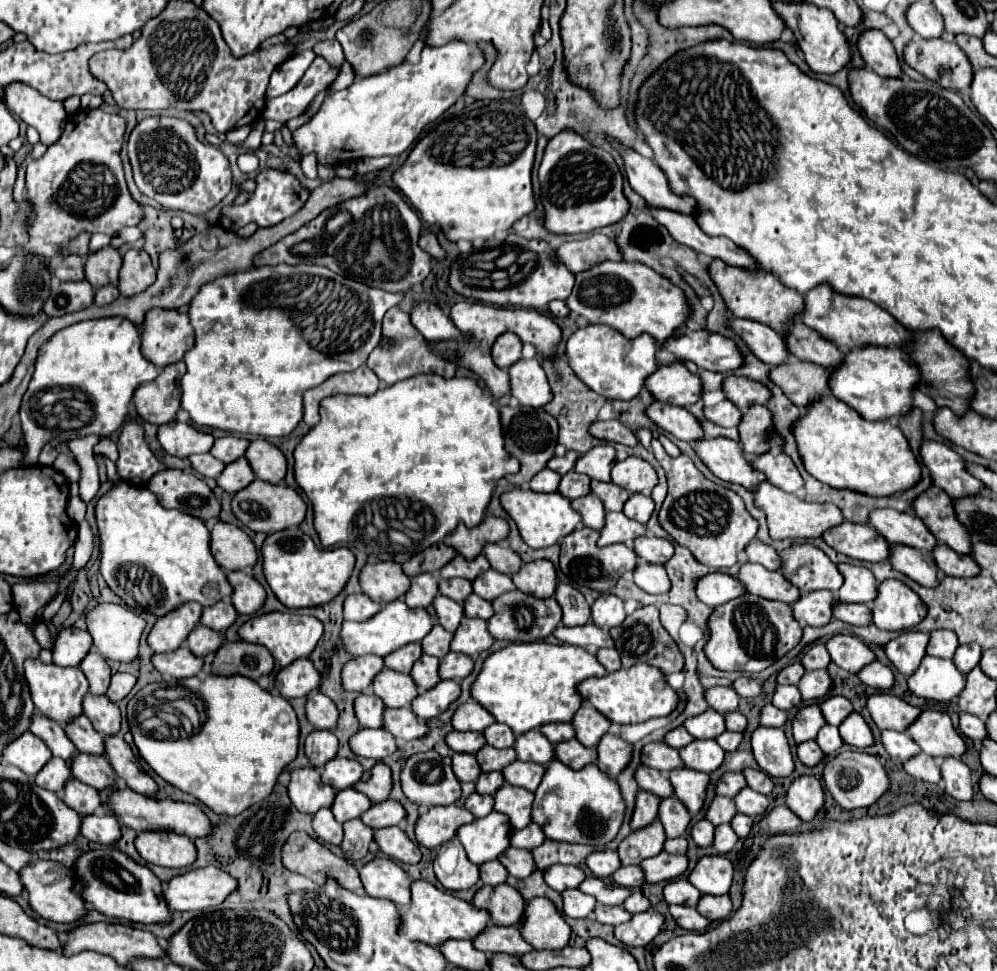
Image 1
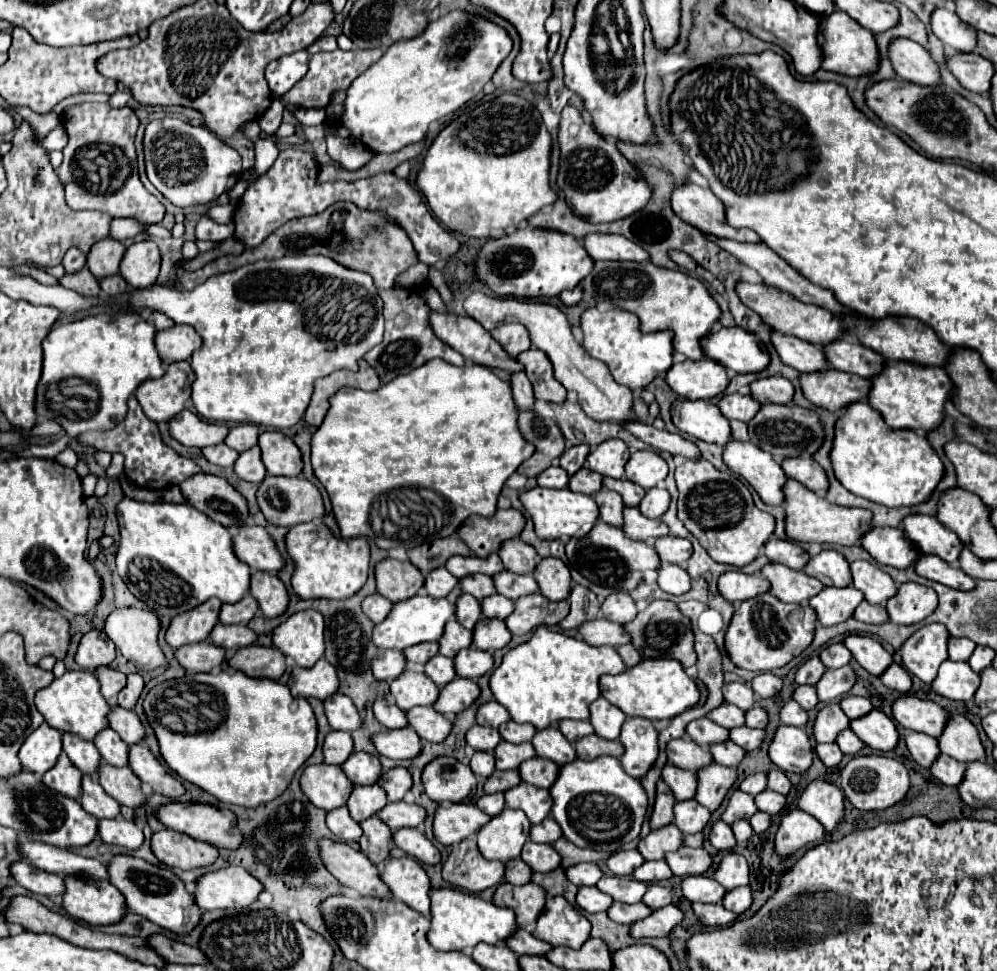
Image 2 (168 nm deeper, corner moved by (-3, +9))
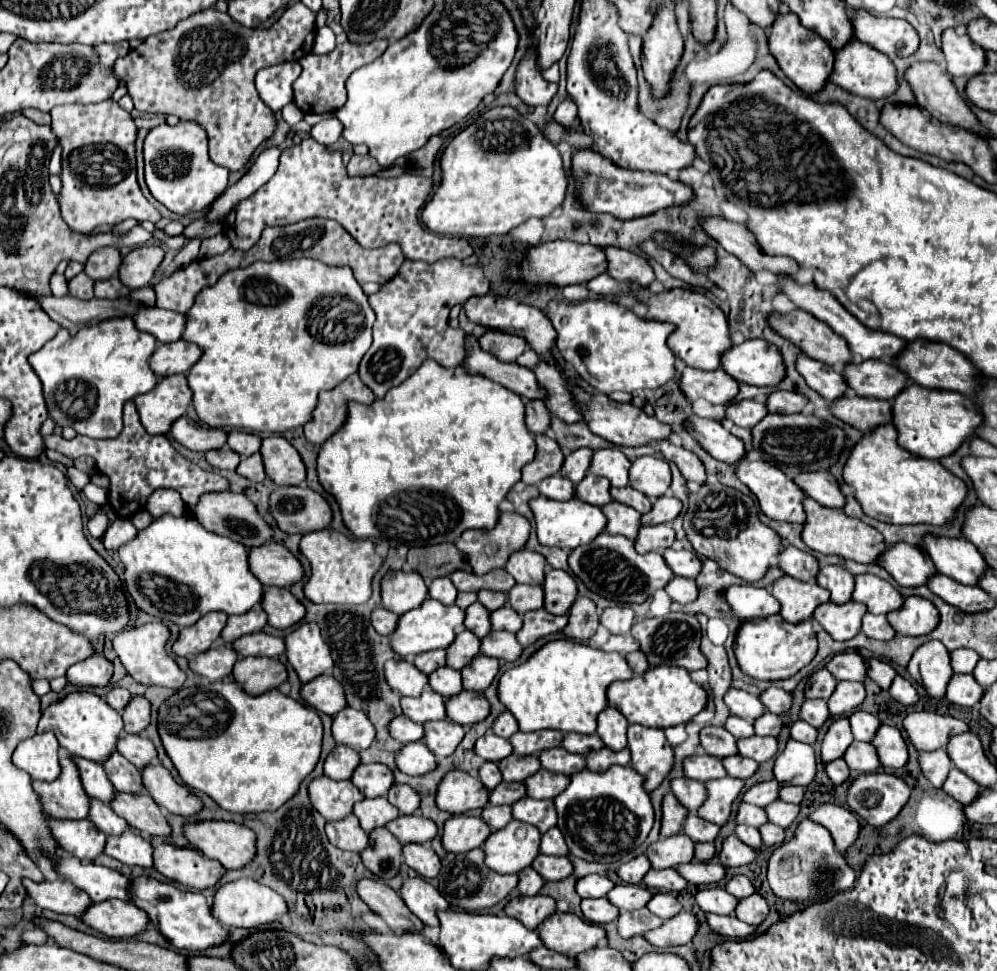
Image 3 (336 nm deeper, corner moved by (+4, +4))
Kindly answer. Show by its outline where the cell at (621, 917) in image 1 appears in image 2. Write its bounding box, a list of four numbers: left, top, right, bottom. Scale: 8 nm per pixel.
[609,902,653,926]

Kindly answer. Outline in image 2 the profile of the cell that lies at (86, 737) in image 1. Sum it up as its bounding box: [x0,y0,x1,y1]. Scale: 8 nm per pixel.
[93,728,129,768]

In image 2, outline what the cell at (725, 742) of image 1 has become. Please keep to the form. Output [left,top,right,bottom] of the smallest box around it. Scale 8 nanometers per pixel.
[731,726,765,752]

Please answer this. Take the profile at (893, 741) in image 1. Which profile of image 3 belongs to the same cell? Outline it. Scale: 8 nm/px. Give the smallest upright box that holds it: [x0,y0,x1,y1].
[918,749,950,789]

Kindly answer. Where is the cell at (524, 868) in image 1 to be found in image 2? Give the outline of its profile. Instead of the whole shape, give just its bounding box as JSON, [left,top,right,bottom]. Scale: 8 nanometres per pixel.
[521,842,561,872]

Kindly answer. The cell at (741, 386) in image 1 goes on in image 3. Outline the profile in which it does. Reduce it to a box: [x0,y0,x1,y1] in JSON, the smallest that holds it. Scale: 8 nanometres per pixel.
[766,389,808,413]

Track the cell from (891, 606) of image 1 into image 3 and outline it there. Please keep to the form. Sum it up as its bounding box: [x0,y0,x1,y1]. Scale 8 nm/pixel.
[888,595,938,635]

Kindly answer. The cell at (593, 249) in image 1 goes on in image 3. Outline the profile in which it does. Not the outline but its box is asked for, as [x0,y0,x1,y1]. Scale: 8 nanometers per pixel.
[602,247,654,287]

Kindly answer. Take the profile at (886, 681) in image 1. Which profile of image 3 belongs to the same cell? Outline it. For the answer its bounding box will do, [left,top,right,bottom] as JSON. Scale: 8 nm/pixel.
[888,675,918,707]

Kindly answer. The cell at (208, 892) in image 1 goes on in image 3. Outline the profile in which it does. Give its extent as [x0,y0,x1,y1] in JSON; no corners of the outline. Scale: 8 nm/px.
[212,879,286,929]

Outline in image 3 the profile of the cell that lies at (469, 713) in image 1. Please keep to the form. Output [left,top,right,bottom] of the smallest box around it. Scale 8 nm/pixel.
[492,711,518,739]

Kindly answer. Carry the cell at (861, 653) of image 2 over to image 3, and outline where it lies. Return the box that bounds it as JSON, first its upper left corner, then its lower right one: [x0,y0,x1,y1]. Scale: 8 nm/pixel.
[868,659,896,689]

